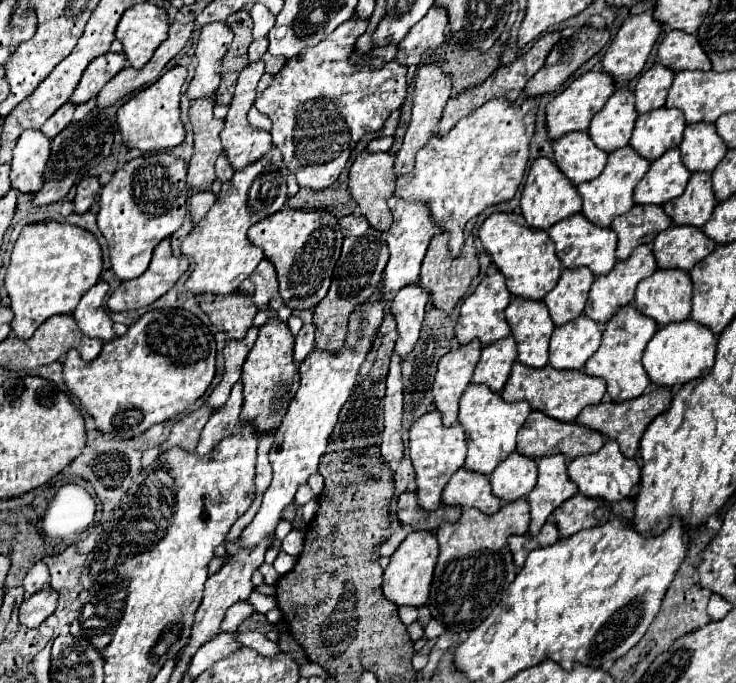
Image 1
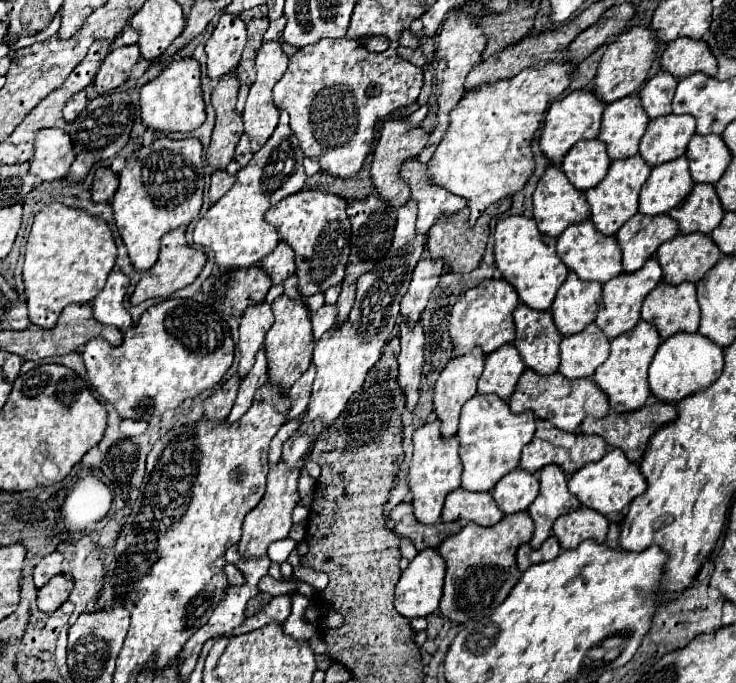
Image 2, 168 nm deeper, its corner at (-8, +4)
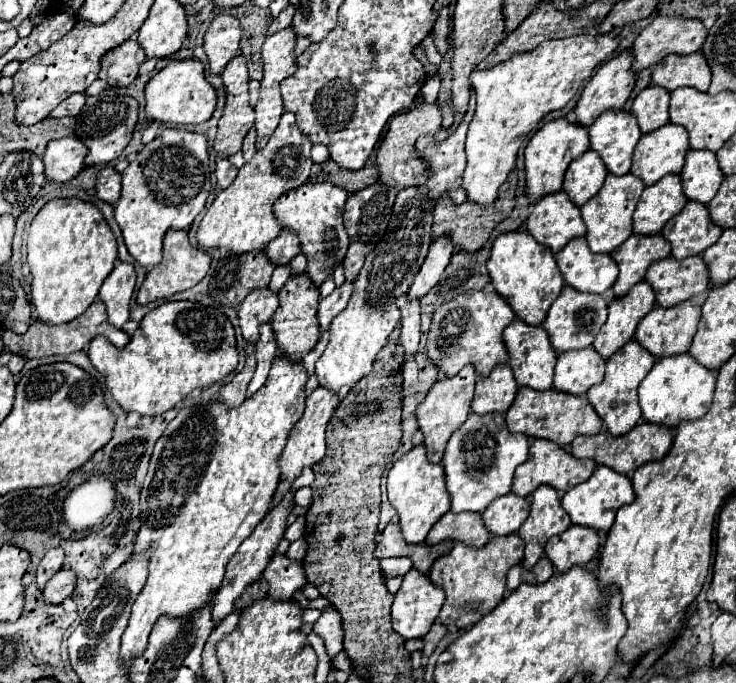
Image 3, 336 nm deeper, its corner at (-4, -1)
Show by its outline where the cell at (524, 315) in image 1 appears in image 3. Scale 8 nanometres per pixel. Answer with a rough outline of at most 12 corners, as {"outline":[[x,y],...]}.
{"outline":[[515,319],[503,331],[521,387],[553,387],[557,355],[543,327]]}

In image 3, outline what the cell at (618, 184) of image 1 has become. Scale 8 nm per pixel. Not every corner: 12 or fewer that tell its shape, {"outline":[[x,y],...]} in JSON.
{"outline":[[607,175],[581,207],[589,249],[611,253],[633,233],[643,181]]}

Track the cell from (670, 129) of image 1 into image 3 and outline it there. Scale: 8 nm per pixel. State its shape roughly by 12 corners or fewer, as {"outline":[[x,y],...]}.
{"outline":[[687,131],[641,135],[631,173],[645,185],[681,171]]}

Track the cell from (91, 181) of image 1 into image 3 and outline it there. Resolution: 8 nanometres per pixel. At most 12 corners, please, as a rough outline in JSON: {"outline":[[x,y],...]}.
{"outline":[[111,167],[97,175],[97,197],[117,203],[121,175]]}

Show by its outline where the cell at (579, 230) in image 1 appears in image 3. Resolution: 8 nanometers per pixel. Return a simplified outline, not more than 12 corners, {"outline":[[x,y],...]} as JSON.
{"outline":[[573,239],[555,259],[565,283],[605,293],[617,279],[611,255]]}

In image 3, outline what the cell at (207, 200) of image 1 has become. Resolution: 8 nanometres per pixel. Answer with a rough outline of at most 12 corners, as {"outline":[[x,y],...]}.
{"outline":[[217,159],[217,185],[225,189],[235,177],[237,167],[229,159]]}

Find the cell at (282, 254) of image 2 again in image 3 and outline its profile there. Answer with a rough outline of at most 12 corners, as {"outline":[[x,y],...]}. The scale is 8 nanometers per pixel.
{"outline":[[283,229],[265,247],[271,263],[287,265],[299,251],[295,231]]}

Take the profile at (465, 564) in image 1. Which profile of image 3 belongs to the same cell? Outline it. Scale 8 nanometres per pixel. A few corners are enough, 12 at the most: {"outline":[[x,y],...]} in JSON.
{"outline":[[515,533],[455,543],[429,571],[441,623],[465,629],[505,597],[523,561]]}

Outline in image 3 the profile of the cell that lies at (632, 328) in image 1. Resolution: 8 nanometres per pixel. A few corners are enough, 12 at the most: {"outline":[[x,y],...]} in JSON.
{"outline":[[631,341],[587,391],[613,437],[639,423],[637,387],[655,359]]}

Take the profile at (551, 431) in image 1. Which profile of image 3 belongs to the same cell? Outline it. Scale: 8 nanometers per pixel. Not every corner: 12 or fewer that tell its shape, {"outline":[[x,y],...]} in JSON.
{"outline":[[535,439],[517,467],[513,493],[539,485],[567,493],[587,481],[591,459],[575,459],[547,439]]}

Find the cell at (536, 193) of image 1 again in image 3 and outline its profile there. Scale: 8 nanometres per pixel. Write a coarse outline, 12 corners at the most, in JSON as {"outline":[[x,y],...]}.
{"outline":[[565,191],[531,205],[527,231],[553,253],[585,235]]}

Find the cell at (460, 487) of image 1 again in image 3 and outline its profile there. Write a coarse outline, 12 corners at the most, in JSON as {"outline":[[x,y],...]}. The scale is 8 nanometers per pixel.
{"outline":[[443,515],[425,543],[445,539],[483,547],[481,515]]}

